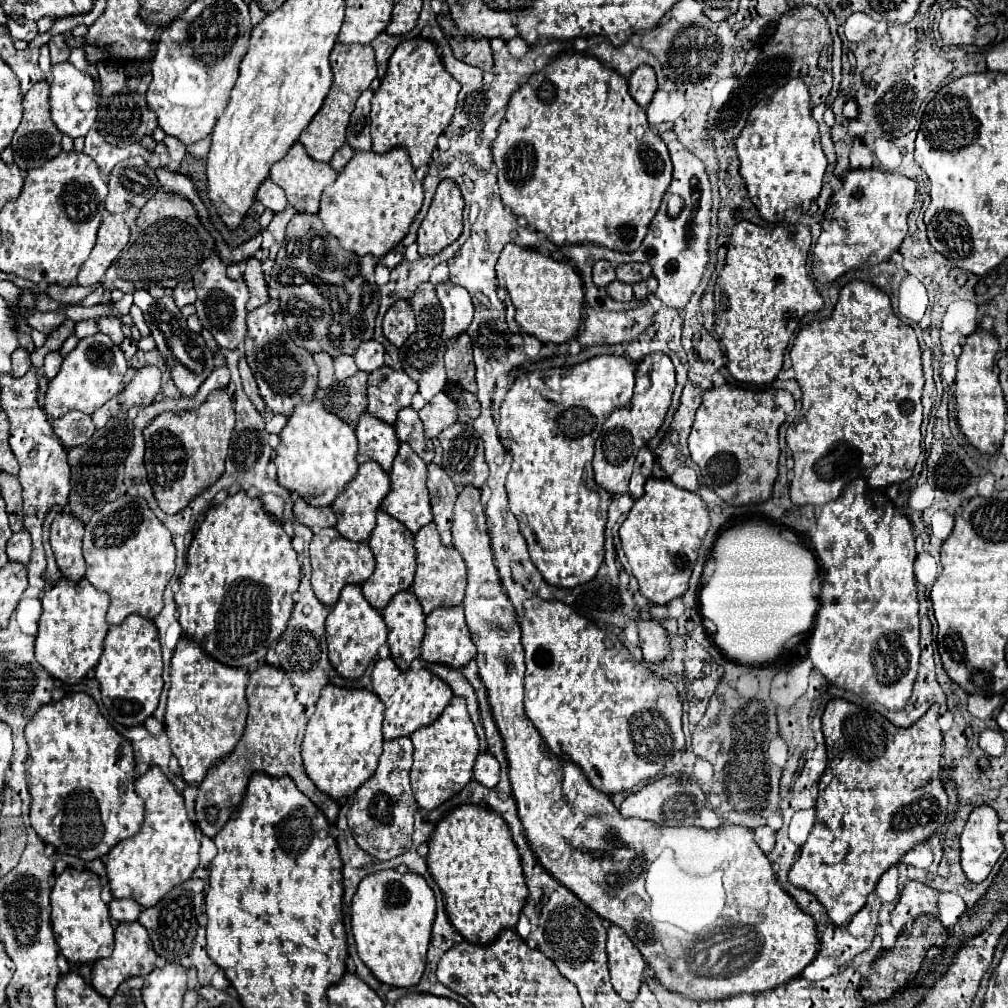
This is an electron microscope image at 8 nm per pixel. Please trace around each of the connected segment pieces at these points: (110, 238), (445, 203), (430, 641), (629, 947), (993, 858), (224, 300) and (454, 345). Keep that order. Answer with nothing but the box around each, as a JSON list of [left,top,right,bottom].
[[77,213,129,287],[417,181,463,255],[421,609,477,669],[607,925,647,1001],[959,805,1003,883],[193,255,249,349],[445,333,477,393]]

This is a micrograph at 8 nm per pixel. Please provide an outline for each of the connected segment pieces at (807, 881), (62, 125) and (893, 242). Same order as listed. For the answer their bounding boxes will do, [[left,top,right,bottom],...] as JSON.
[[789,699,947,925],[51,63,97,137],[813,169,917,283]]

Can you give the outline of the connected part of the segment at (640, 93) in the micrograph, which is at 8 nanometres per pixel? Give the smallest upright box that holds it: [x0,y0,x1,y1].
[629,65,657,107]

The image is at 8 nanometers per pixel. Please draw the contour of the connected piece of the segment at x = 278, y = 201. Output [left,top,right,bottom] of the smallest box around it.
[257,179,287,213]

